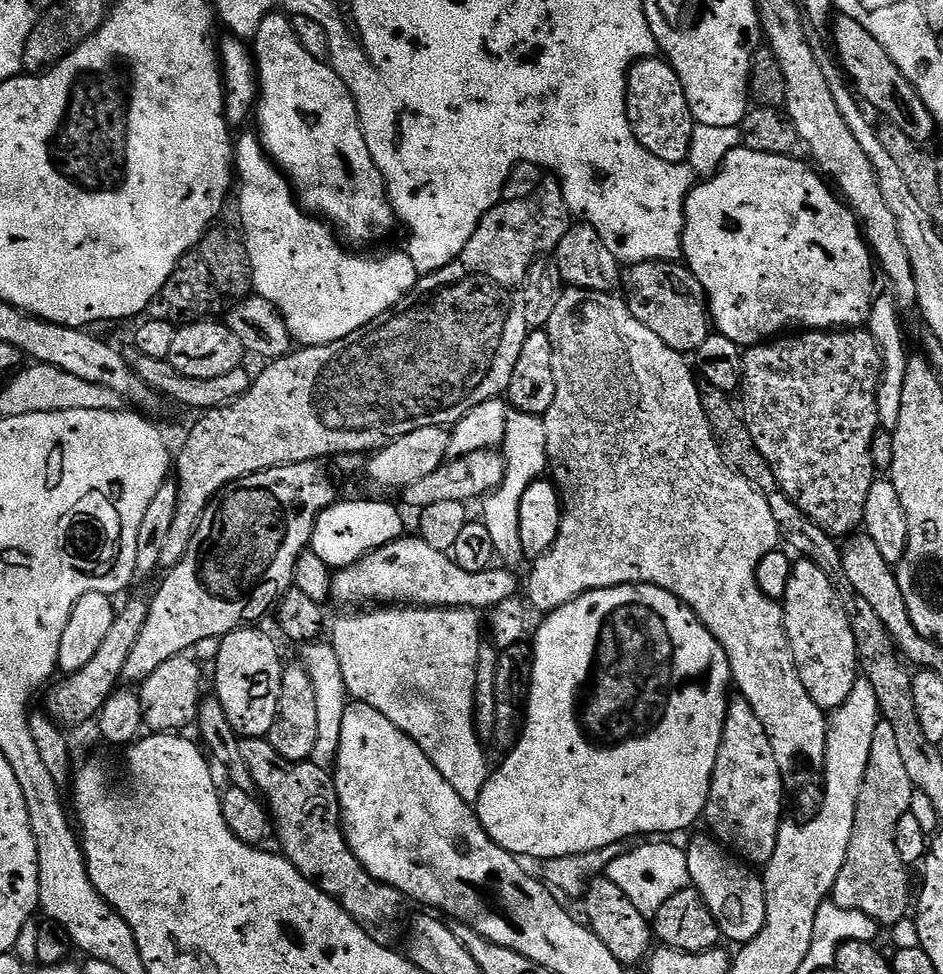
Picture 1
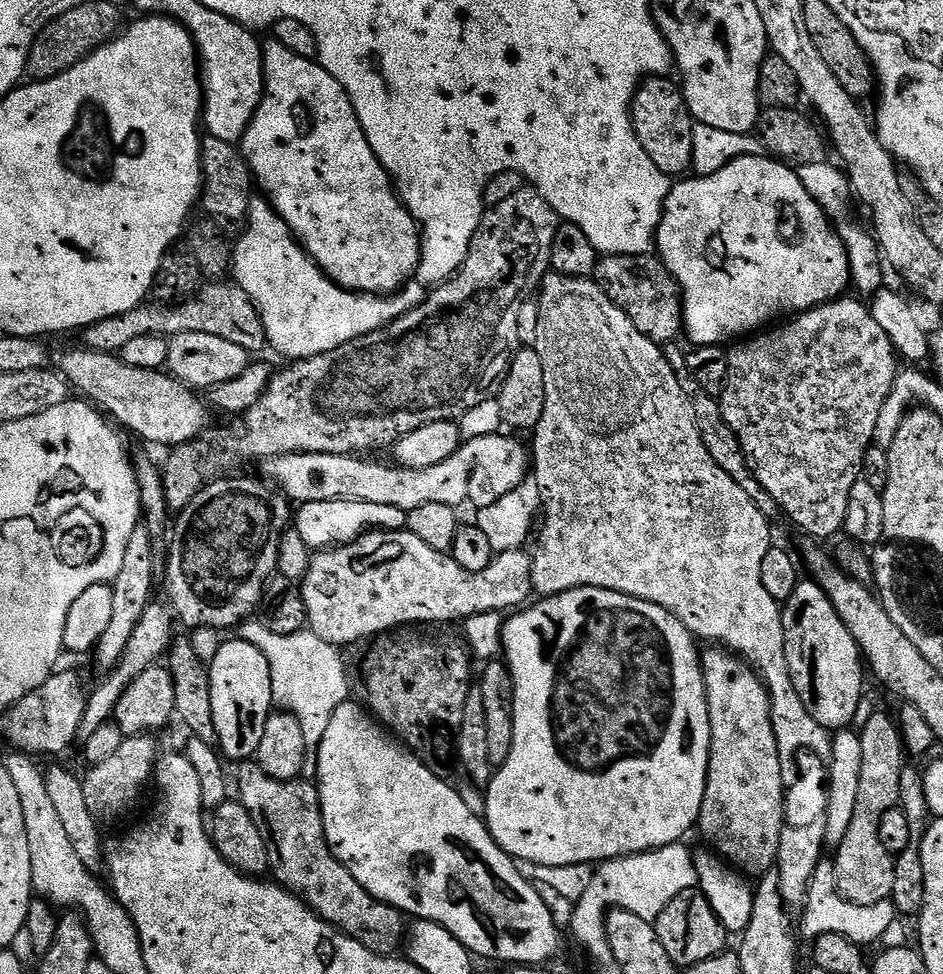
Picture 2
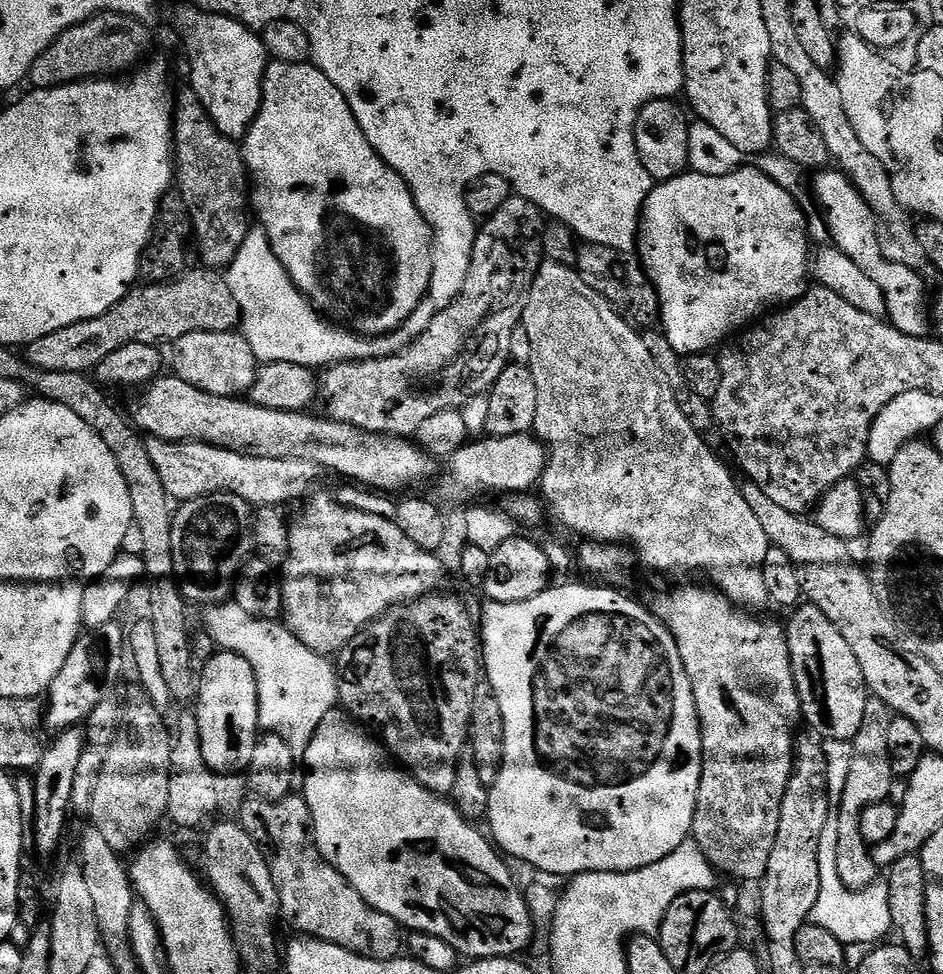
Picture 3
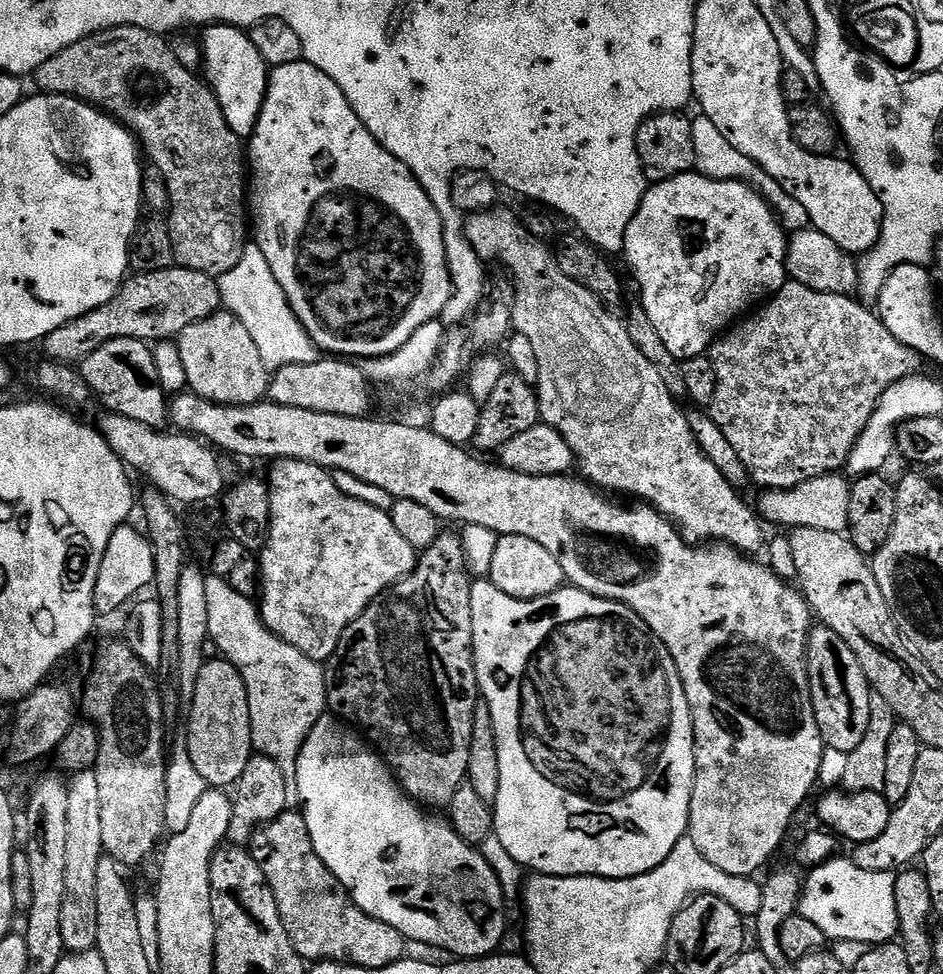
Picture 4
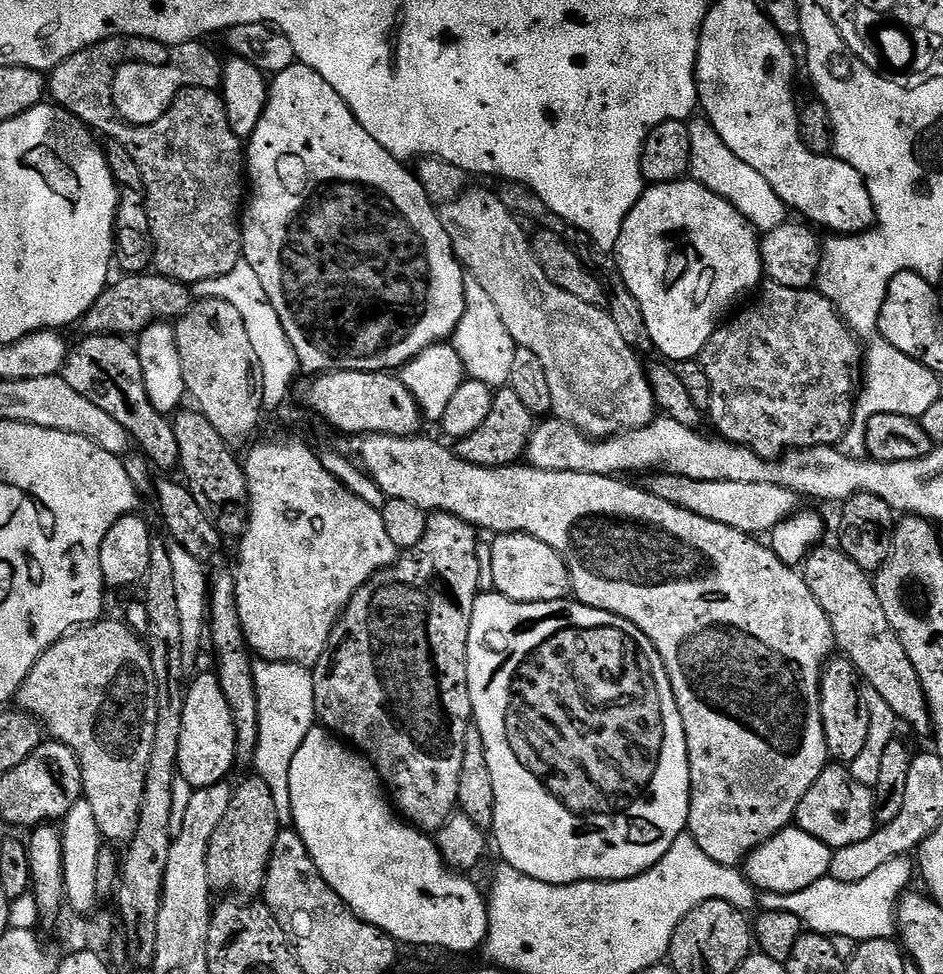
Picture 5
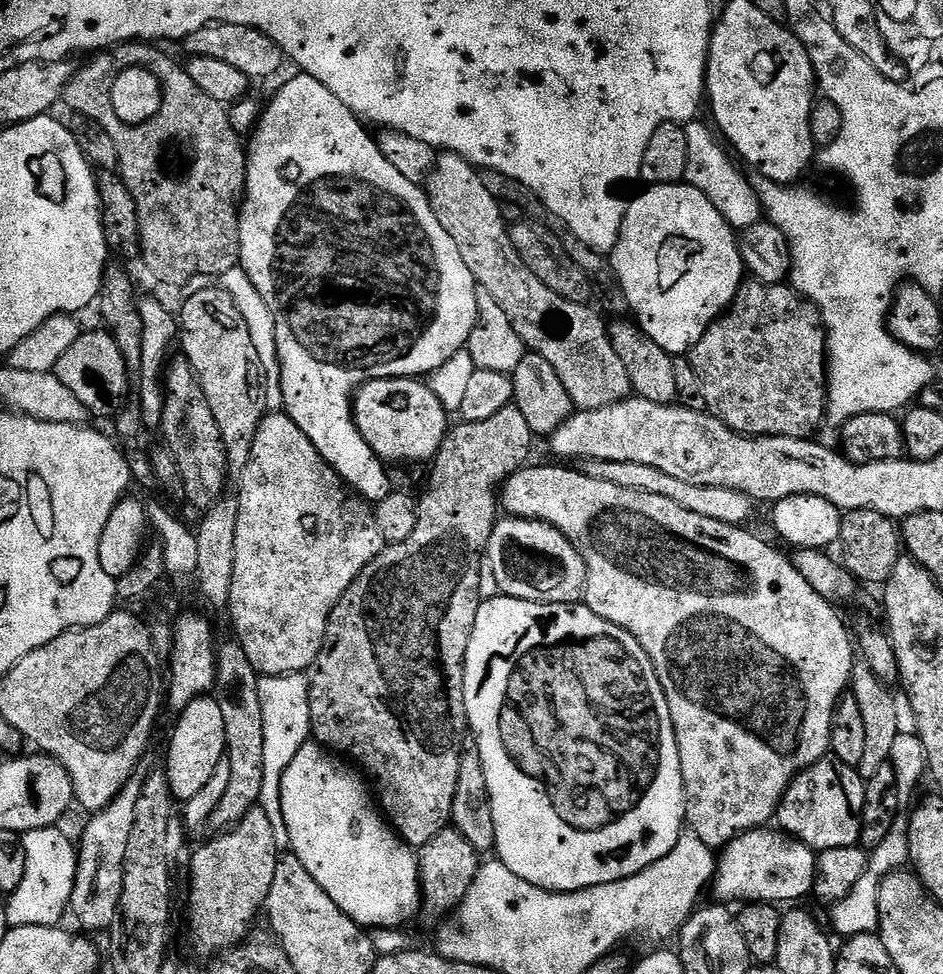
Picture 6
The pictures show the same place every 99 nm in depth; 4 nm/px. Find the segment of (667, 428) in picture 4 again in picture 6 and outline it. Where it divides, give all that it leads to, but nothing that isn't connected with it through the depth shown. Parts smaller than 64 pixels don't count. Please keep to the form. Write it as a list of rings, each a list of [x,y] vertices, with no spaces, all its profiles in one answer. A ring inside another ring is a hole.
[[[441,151],[436,157],[436,167],[433,168],[432,173],[428,175],[426,191],[428,193],[430,206],[434,210],[434,218],[438,218],[438,222],[442,222],[442,230],[446,230],[446,234],[450,234],[450,238],[454,238],[454,242],[458,242],[458,251],[462,253],[462,259],[465,260],[466,266],[470,270],[470,274],[474,274],[477,285],[484,288],[486,292],[494,298],[495,302],[498,302],[498,309],[502,310],[503,314],[506,314],[510,326],[513,327],[518,338],[524,343],[525,349],[541,355],[542,358],[551,364],[556,375],[561,379],[562,386],[566,388],[566,393],[568,393],[573,405],[575,405],[581,412],[590,412],[592,410],[598,410],[599,408],[605,408],[611,404],[619,404],[621,401],[629,399],[629,397],[633,395],[630,374],[626,374],[626,366],[622,366],[622,360],[618,358],[618,354],[614,354],[614,346],[608,337],[609,327],[600,321],[601,313],[599,311],[596,311],[597,313],[591,312],[591,307],[589,307],[588,304],[575,304],[566,298],[562,298],[558,294],[554,294],[554,290],[550,290],[550,286],[546,286],[541,280],[534,278],[534,274],[530,274],[530,270],[524,265],[522,258],[518,258],[518,250],[514,250],[514,244],[510,242],[510,224],[509,221],[504,221],[504,216],[500,213],[500,211],[502,211],[502,205],[499,200],[494,198],[494,194],[489,194],[486,190],[486,186],[482,186],[480,172],[458,154]]]

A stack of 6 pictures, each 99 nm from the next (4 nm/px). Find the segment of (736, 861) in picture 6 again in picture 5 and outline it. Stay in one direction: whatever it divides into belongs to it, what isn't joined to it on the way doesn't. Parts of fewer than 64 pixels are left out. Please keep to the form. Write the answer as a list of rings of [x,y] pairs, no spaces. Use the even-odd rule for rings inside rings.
[[[789,826],[748,856],[744,863],[744,873],[757,891],[780,895],[797,893],[798,890],[804,890],[814,882],[825,879],[831,873],[833,851],[813,835]]]

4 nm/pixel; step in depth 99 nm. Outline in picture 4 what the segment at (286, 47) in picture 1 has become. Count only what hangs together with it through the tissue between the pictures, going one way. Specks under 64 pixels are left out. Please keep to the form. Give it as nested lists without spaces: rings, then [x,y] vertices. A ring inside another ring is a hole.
[[[305,59],[272,68],[268,73],[268,92],[250,143],[246,148],[246,160],[250,165],[250,228],[254,233],[254,243],[270,264],[270,270],[274,272],[274,278],[278,280],[278,286],[290,302],[298,322],[302,322],[306,334],[321,353],[331,354],[336,358],[360,360],[392,355],[410,342],[411,335],[419,327],[439,321],[444,316],[444,307],[452,297],[452,275],[446,262],[444,219],[438,214],[434,202],[430,202],[426,190],[422,190],[420,183],[412,177],[410,169],[398,162],[398,158],[394,158],[394,154],[386,151],[376,141],[374,134],[366,130],[362,118],[354,114],[346,94],[338,90],[338,82],[334,82],[334,78],[326,78],[326,74],[318,70],[318,66]]]

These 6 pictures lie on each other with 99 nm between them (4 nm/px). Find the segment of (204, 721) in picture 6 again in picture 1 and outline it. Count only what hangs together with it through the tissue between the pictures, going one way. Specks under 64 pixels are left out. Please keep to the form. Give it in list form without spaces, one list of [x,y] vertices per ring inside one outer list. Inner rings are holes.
[[[245,626],[219,641],[220,649],[216,652],[216,692],[215,699],[222,702],[222,710],[226,710],[226,718],[236,735],[241,738],[267,737],[270,726],[276,721],[278,698],[280,697],[280,683],[284,677],[285,665],[280,664],[280,652],[276,644],[264,632],[259,632],[259,627]]]

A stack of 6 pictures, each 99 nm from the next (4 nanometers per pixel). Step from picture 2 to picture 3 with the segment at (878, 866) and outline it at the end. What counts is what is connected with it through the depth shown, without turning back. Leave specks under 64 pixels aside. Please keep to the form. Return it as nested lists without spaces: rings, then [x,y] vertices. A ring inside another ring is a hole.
[[[869,695],[860,731],[850,743],[852,757],[848,760],[848,773],[844,776],[844,793],[838,800],[834,823],[838,826],[838,878],[856,892],[877,883],[878,869],[872,861],[872,848],[864,841],[862,814],[870,806],[883,804],[892,792],[894,777],[890,766],[890,722],[893,711],[878,697]]]

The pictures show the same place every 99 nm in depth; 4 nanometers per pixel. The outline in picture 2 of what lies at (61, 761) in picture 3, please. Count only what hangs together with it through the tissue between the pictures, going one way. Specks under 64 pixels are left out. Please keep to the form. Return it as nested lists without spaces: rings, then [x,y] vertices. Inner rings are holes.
[[[159,602],[149,604],[148,608],[142,614],[142,618],[138,622],[138,626],[132,631],[130,642],[124,651],[124,657],[120,660],[115,668],[107,673],[108,676],[96,689],[89,691],[86,696],[84,713],[82,720],[78,726],[77,737],[81,741],[88,740],[90,734],[94,734],[94,730],[98,730],[98,726],[109,723],[113,719],[116,703],[123,696],[125,689],[131,685],[132,680],[136,676],[147,670],[153,662],[159,661],[161,657],[167,653],[172,641],[174,633],[172,633],[172,616],[163,608]]]

